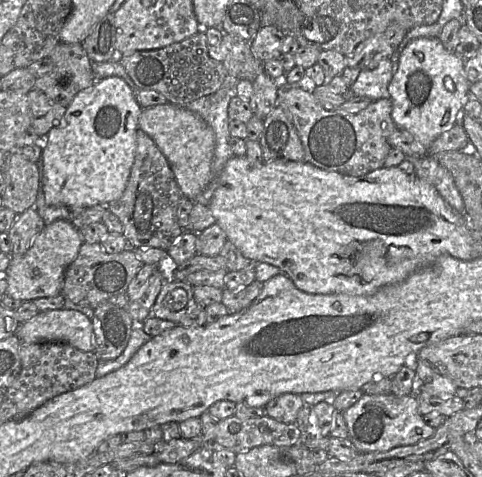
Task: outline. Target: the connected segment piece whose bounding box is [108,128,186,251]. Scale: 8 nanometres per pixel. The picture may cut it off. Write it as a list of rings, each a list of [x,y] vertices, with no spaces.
[[[140,128],[136,131],[135,160],[122,196],[109,202],[110,210],[123,225],[123,235],[131,247],[152,247],[168,250],[185,231],[178,223],[177,207],[186,198],[171,167],[154,143]]]

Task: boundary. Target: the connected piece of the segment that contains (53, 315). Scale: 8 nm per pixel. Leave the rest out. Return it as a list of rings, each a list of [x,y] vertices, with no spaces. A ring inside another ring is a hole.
[[[73,309],[40,312],[22,323],[16,335],[22,343],[64,342],[83,352],[95,352],[92,321]]]

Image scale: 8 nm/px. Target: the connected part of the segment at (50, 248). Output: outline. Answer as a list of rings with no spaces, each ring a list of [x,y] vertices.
[[[57,220],[45,225],[23,256],[10,256],[10,264],[5,271],[6,293],[22,301],[61,294],[66,269],[77,257],[83,242],[80,230],[69,221]]]

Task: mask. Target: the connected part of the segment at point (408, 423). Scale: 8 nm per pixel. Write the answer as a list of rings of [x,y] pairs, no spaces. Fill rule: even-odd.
[[[392,393],[363,394],[355,404],[342,413],[348,427],[348,438],[363,453],[413,445],[431,437],[436,430],[423,420],[414,394],[400,397]]]

